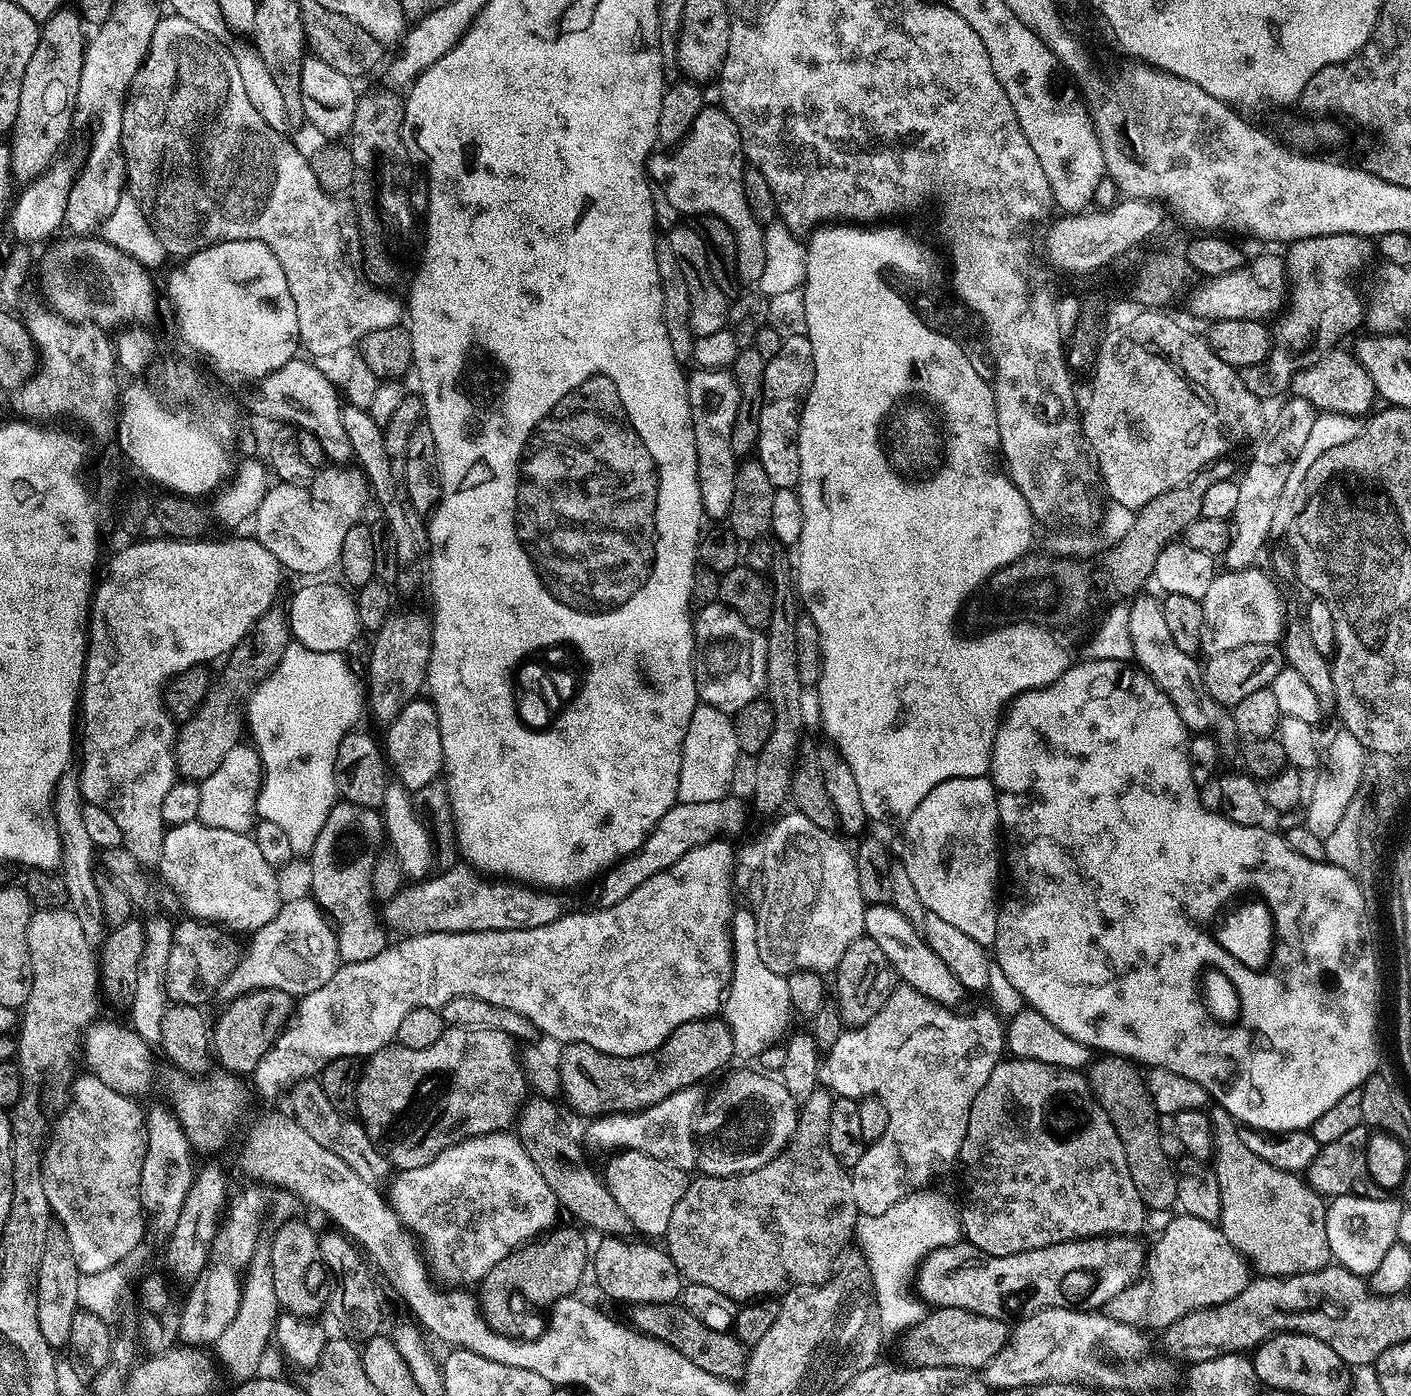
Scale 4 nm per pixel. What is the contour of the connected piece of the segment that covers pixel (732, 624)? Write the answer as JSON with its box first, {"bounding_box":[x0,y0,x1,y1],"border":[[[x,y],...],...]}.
{"bounding_box":[692,602,767,714],"border":[[[723,602],[705,604],[699,611],[692,621],[692,673],[696,675],[696,695],[703,703],[734,714],[765,695],[767,635],[750,626],[746,618]]]}

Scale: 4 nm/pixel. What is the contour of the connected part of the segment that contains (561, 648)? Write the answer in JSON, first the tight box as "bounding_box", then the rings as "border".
{"bounding_box":[508,640,588,736],"border":[[[548,640],[548,644],[536,644],[536,648],[520,652],[516,664],[508,668],[508,700],[512,700],[516,724],[524,732],[532,732],[532,736],[552,732],[568,716],[568,708],[580,700],[584,684],[588,684],[588,656],[584,656],[584,648],[576,640]]]}

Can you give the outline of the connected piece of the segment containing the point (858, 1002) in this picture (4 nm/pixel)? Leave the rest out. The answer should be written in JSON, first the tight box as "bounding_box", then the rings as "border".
{"bounding_box":[834,936,898,1028],"border":[[[868,936],[855,940],[842,954],[842,962],[834,970],[836,976],[836,1003],[834,1008],[840,1013],[841,1022],[848,1028],[862,1028],[890,998],[890,994],[898,986],[898,977],[890,958],[882,954],[878,942]]]}

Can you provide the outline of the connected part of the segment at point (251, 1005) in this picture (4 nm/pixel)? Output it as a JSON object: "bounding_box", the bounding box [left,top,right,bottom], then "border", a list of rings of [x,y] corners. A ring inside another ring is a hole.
{"bounding_box":[210,988,294,1074],"border":[[[263,988],[248,992],[231,1001],[228,1008],[217,1020],[210,1032],[210,1044],[214,1054],[220,1058],[223,1067],[233,1074],[255,1073],[258,1062],[272,1049],[272,1044],[285,1031],[294,1016],[294,997],[288,992]]]}

